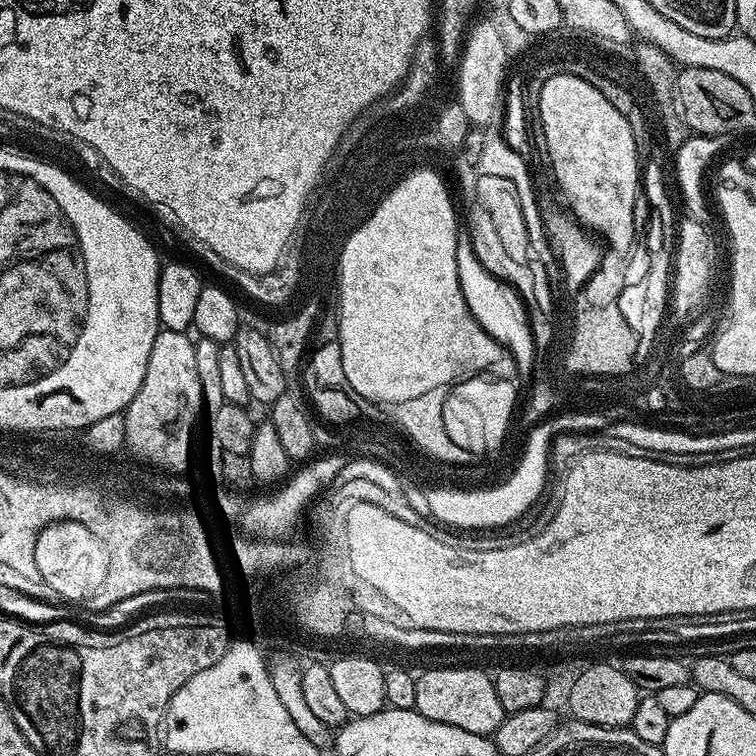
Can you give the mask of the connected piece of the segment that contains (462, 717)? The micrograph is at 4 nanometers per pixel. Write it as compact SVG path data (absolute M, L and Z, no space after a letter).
M432 668L416 676L418 698L416 711L434 722L470 730L470 734L491 737L506 715L502 702L494 690L494 679L480 668Z

